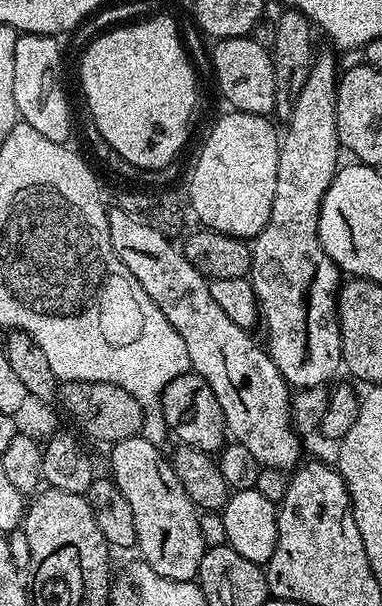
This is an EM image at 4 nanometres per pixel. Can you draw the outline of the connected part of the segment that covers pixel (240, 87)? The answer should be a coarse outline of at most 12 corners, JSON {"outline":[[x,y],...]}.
{"outline":[[249,36],[218,40],[213,72],[228,107],[269,116],[270,49]]}

